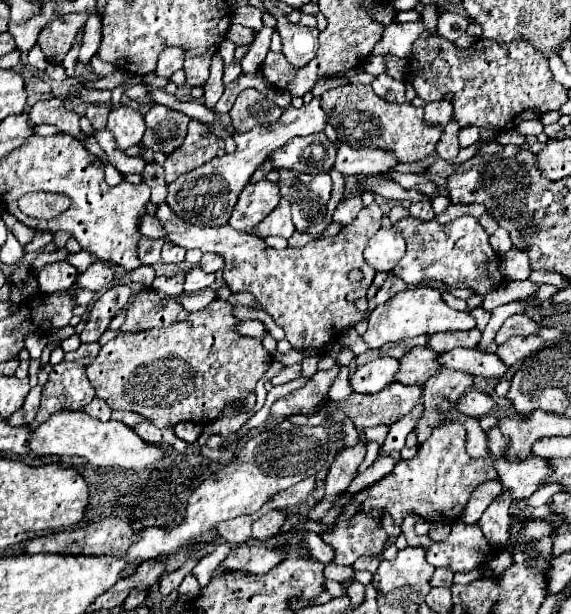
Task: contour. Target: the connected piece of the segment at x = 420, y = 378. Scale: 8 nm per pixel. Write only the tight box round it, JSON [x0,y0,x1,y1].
[395,346,441,386]

